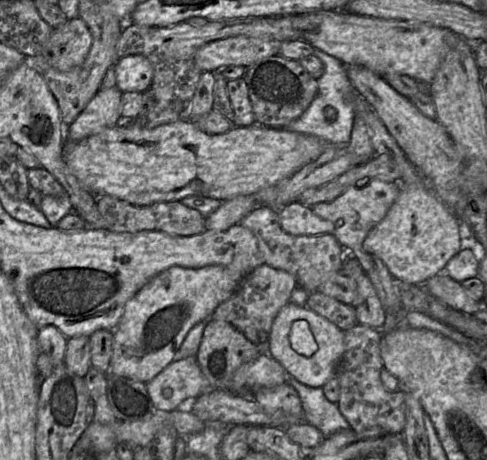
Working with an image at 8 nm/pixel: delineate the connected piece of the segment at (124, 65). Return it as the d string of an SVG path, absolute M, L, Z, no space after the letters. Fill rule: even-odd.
M129 55L114 65L116 87L121 92L145 92L153 80L153 66L142 55Z

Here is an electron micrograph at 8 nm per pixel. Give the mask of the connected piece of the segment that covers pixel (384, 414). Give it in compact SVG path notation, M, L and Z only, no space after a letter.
M360 323L344 331L344 352L334 375L340 386L337 406L350 428L363 438L402 434L406 422L404 393L401 390L388 391L380 380L383 368L381 338L381 330Z

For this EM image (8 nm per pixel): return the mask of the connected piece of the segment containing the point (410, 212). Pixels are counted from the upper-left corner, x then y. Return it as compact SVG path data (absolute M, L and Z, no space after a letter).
M402 187L400 193L387 212L364 240L364 249L380 258L390 274L397 282L423 285L433 276L444 273L448 261L461 250L461 238L459 231L460 220L439 199L430 187L408 188Z

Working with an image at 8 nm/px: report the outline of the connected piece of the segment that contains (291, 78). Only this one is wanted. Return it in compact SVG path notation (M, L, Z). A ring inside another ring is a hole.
M276 55L264 58L246 69L244 79L256 123L259 125L285 128L301 117L318 92L317 80L297 60Z

